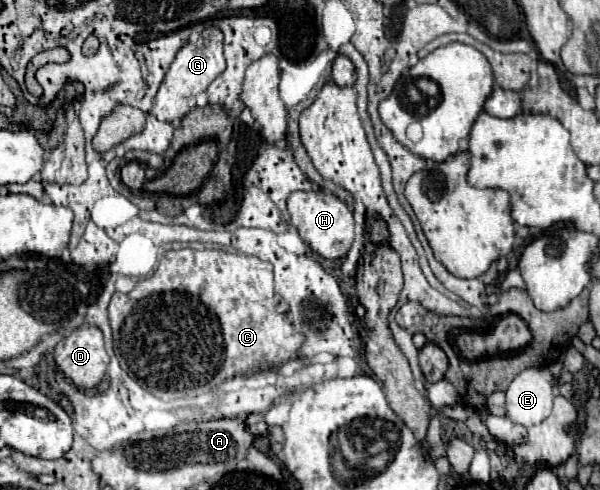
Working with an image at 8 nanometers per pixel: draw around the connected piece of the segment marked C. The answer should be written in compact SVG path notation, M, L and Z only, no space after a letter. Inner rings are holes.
M169 250L159 260L153 276L135 284L129 294L115 292L109 304L115 356L121 368L143 388L157 392L207 392L221 382L251 370L281 368L297 358L303 334L293 330L285 314L277 312L273 290L273 266L257 256L231 254L227 250Z

